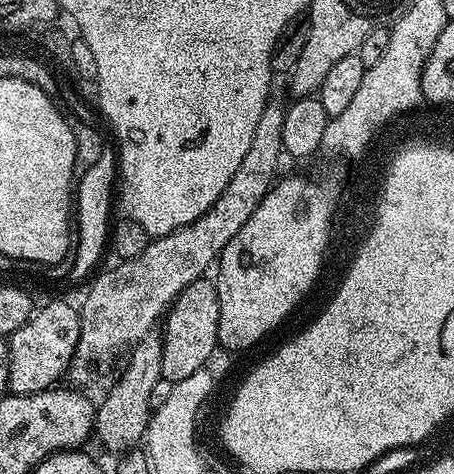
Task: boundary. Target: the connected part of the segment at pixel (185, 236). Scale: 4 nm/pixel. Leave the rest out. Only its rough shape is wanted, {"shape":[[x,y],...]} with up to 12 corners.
{"shape":[[269,101],[197,221],[120,260],[79,305],[68,378],[152,332],[237,237],[285,159]]}

